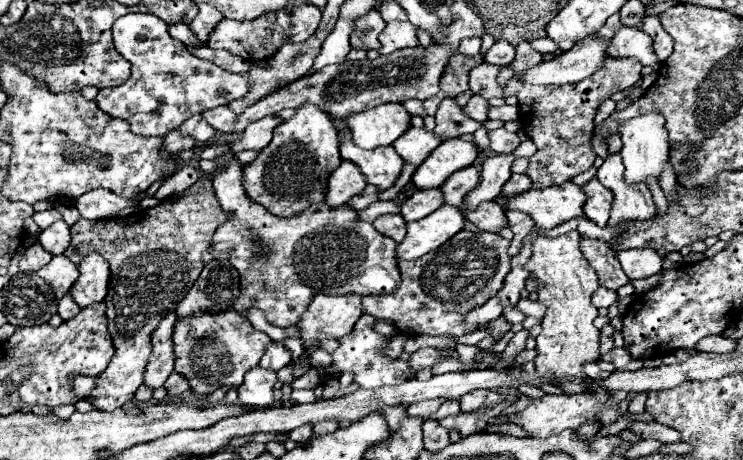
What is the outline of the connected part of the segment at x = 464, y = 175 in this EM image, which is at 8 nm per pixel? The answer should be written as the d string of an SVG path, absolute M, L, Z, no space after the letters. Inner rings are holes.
M468 166L468 168L462 168L462 170L454 172L442 184L442 192L444 192L446 202L452 204L452 206L460 206L466 192L472 190L474 186L478 186L478 182L480 182L480 174L478 174L476 166Z

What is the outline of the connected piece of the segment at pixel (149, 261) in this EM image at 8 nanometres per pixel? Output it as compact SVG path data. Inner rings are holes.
M200 178L184 192L162 200L156 208L138 210L122 220L82 218L72 226L72 244L64 256L74 264L80 264L88 252L96 250L108 260L112 270L106 296L106 316L108 330L116 344L116 354L100 374L100 388L88 396L96 410L112 412L134 398L152 352L150 334L156 330L158 322L184 300L204 268L202 252L208 250L216 228L226 220L228 216L222 212L220 202L212 192L212 182Z

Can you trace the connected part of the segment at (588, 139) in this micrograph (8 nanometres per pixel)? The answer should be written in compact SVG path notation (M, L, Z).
M524 40L516 46L516 58L512 62L514 76L506 86L496 84L496 76L500 72L498 66L480 64L470 70L470 90L482 98L494 98L494 96L518 96L520 104L520 122L522 130L526 130L528 138L538 146L538 152L530 158L528 176L532 178L532 188L546 188L554 184L564 184L578 176L580 172L586 172L592 168L596 154L592 150L592 136L594 136L594 116L598 106L610 98L616 92L622 92L630 86L634 86L640 80L642 64L636 58L608 58L604 60L604 68L600 72L594 72L592 76L576 82L576 84L564 84L564 86L532 86L518 80L518 76L542 62L542 54L530 48L530 42Z

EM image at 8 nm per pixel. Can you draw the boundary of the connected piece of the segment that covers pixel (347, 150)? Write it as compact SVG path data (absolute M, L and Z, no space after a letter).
M344 142L340 146L340 154L344 160L354 162L360 168L360 172L366 176L366 182L376 186L378 190L392 188L404 164L404 160L400 160L400 156L392 146L362 150L354 142Z

